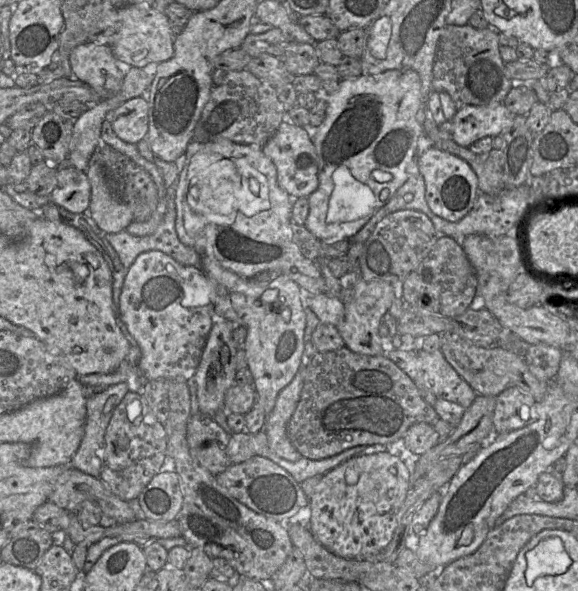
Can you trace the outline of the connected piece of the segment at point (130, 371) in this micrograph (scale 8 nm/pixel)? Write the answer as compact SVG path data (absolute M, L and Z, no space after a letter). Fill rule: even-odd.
M118 317L118 327L130 344L129 353L119 367L111 373L94 373L77 376L82 385L105 386L121 382L134 383L137 375L140 375L138 362L141 356L140 348L134 337L129 333L121 317Z

